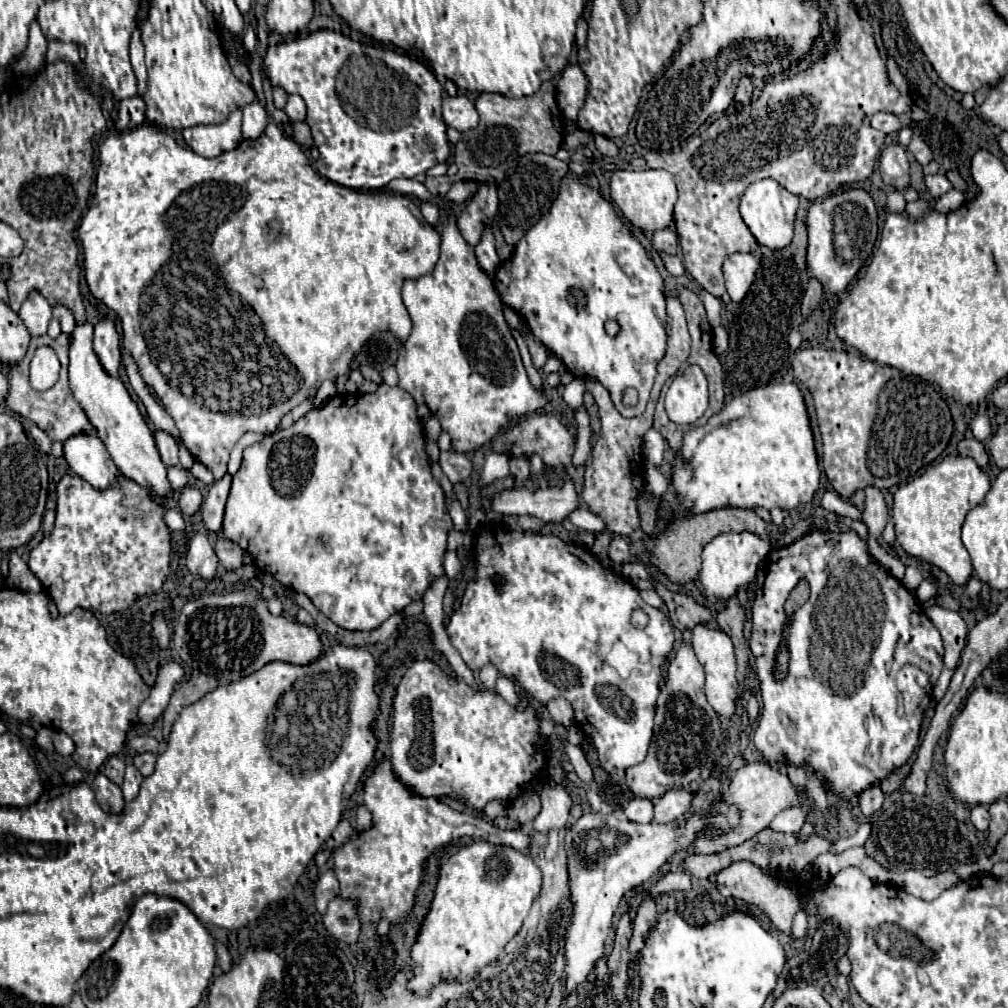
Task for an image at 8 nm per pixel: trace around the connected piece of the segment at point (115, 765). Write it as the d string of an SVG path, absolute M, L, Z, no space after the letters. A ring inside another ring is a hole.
M110 756L102 768L102 772L114 782L114 784L122 784L124 780L124 760L120 760L118 756Z

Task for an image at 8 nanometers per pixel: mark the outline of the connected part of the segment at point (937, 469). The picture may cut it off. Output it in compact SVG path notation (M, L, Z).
M946 456L940 464L930 466L922 476L894 492L892 520L896 524L896 540L910 556L938 566L954 584L964 586L972 576L972 560L960 540L960 530L968 510L982 502L990 486L990 476L972 458Z

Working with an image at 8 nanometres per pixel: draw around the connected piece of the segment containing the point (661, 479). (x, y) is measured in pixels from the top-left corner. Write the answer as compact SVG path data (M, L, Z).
M654 466L646 468L644 480L646 480L646 488L648 488L652 494L656 494L656 496L662 496L662 494L668 490L668 484L670 484L670 480L668 480L658 468L654 468Z

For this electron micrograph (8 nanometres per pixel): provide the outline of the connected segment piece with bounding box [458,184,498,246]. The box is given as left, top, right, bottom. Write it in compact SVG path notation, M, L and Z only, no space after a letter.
M482 184L480 192L468 202L468 206L458 216L460 232L470 246L476 246L480 242L484 226L490 222L490 216L494 220L496 210L498 210L496 186Z

